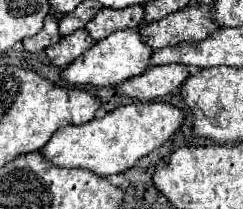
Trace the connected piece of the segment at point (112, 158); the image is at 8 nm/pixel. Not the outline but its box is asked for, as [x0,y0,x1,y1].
[42,102,184,176]

